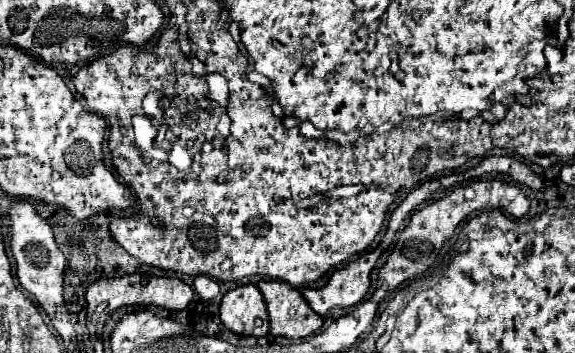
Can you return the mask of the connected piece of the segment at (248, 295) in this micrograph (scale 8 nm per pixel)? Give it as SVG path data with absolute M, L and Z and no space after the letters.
M243 284L229 290L221 300L221 322L241 336L265 336L269 316L259 288Z

